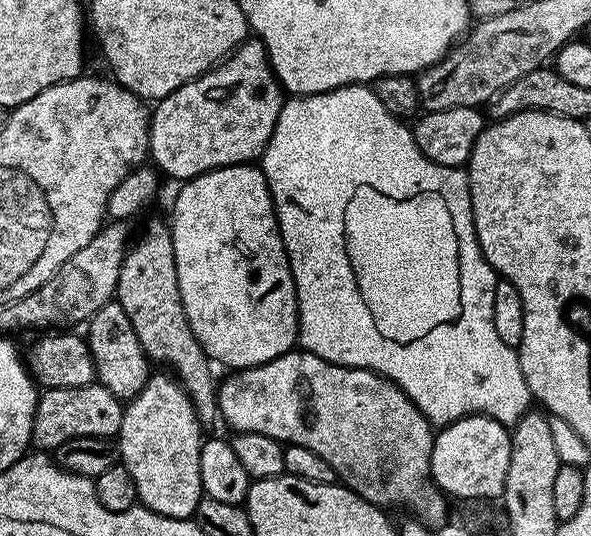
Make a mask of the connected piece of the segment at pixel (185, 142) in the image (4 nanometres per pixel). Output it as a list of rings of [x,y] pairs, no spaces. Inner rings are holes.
[[[248,39],[226,61],[177,87],[154,106],[147,144],[150,160],[160,174],[182,179],[199,177],[222,165],[254,162],[277,127],[284,100],[284,90],[267,60],[267,48],[258,39]]]

